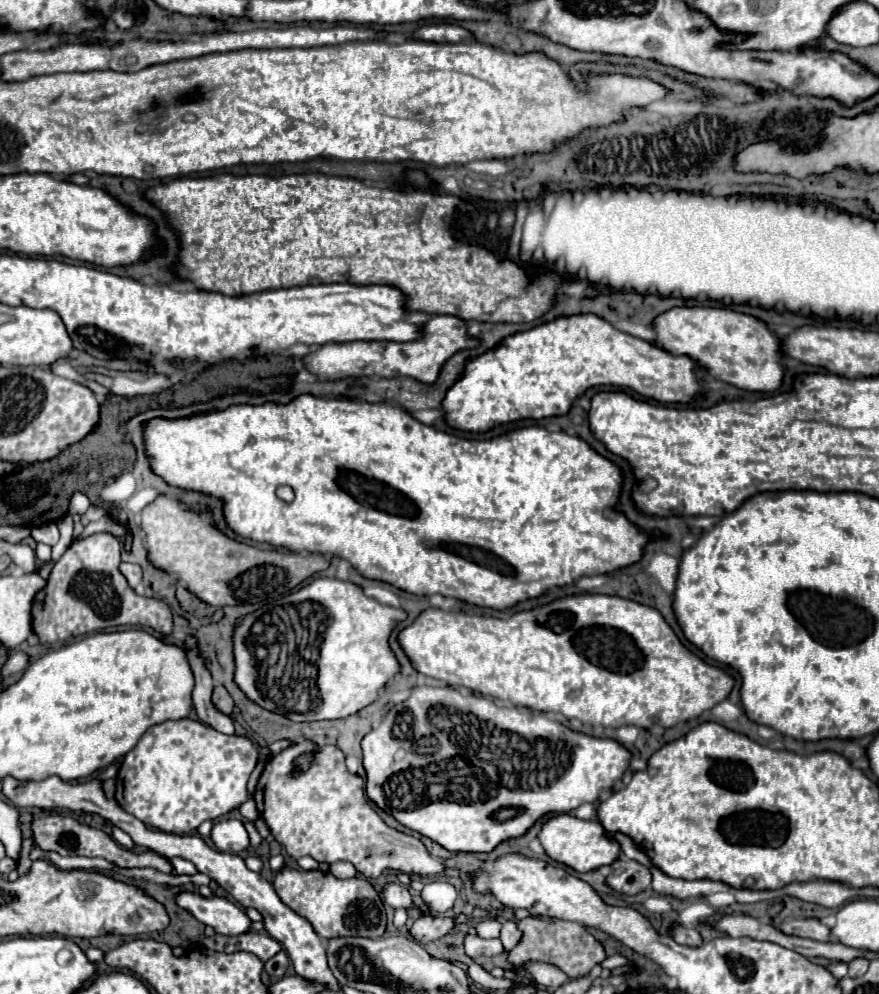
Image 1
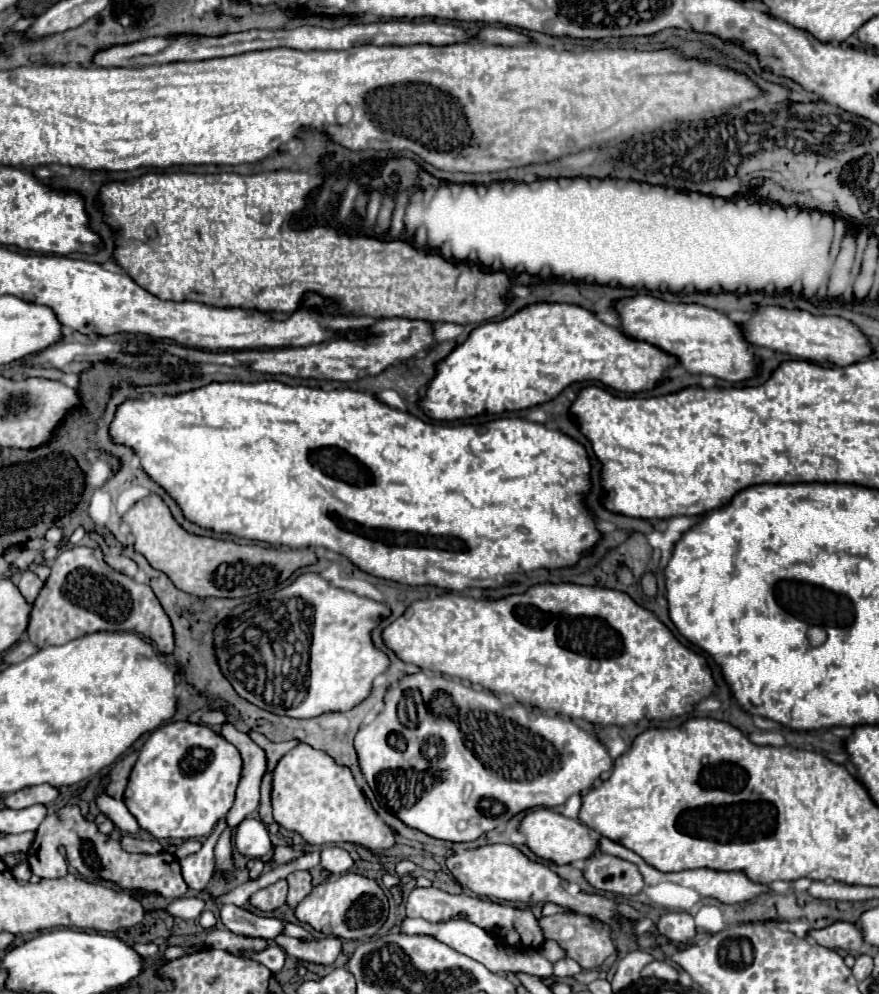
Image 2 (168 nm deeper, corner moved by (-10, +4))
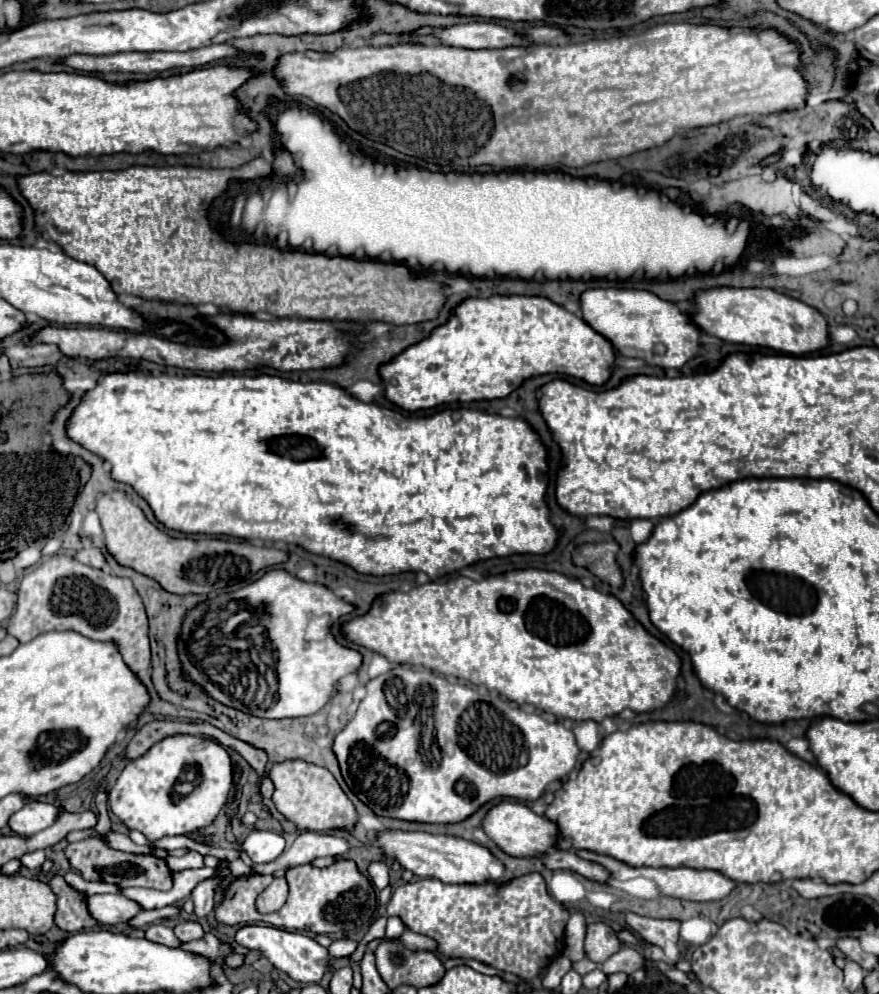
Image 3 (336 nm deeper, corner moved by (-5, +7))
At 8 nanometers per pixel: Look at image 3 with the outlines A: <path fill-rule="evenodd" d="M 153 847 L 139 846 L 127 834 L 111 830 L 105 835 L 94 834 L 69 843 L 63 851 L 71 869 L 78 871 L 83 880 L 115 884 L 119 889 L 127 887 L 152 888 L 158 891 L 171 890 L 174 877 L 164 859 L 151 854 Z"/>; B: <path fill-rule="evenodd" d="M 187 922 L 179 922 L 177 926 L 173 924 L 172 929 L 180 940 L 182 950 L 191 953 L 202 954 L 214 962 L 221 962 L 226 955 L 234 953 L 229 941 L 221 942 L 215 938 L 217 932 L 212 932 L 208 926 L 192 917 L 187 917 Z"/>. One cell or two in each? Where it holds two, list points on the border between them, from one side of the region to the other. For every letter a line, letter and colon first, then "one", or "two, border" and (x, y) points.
A: two, border (98, 834), (113, 849), (135, 854), (150, 853)
B: two, border (204, 926), (201, 937), (180, 942)

